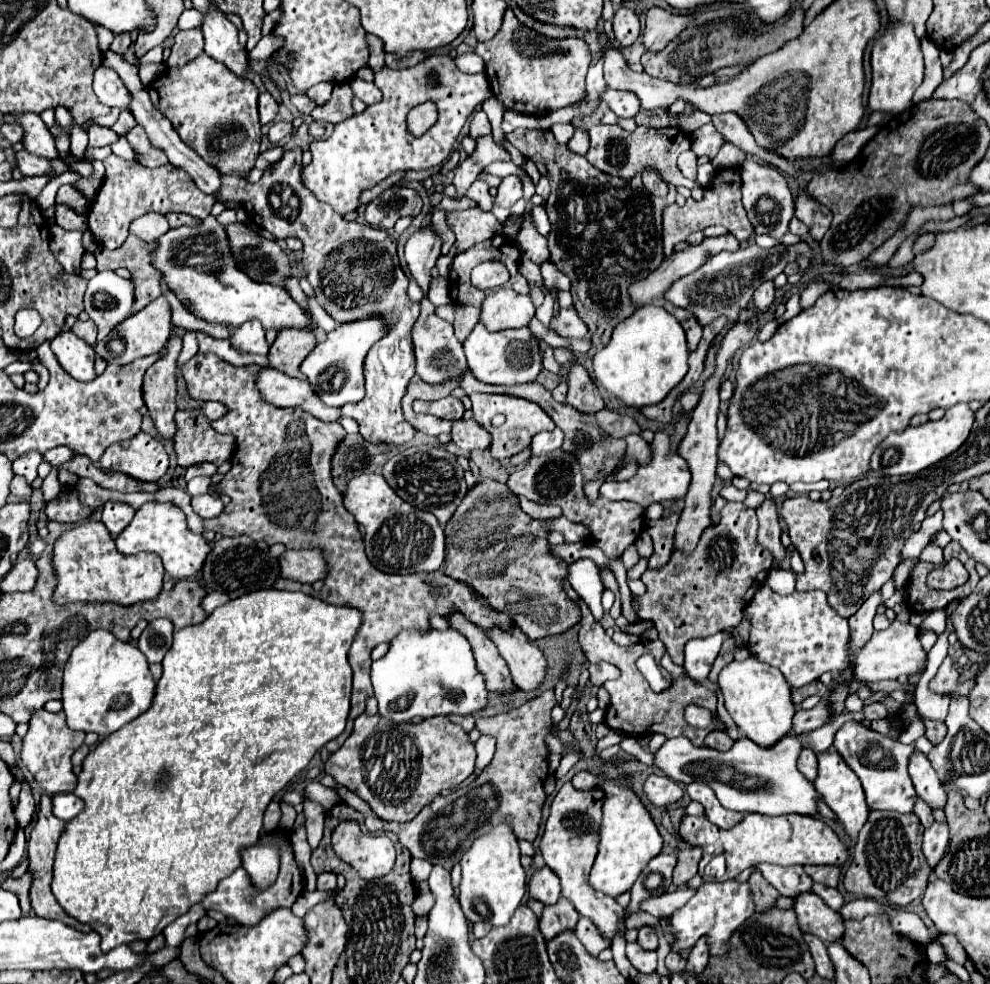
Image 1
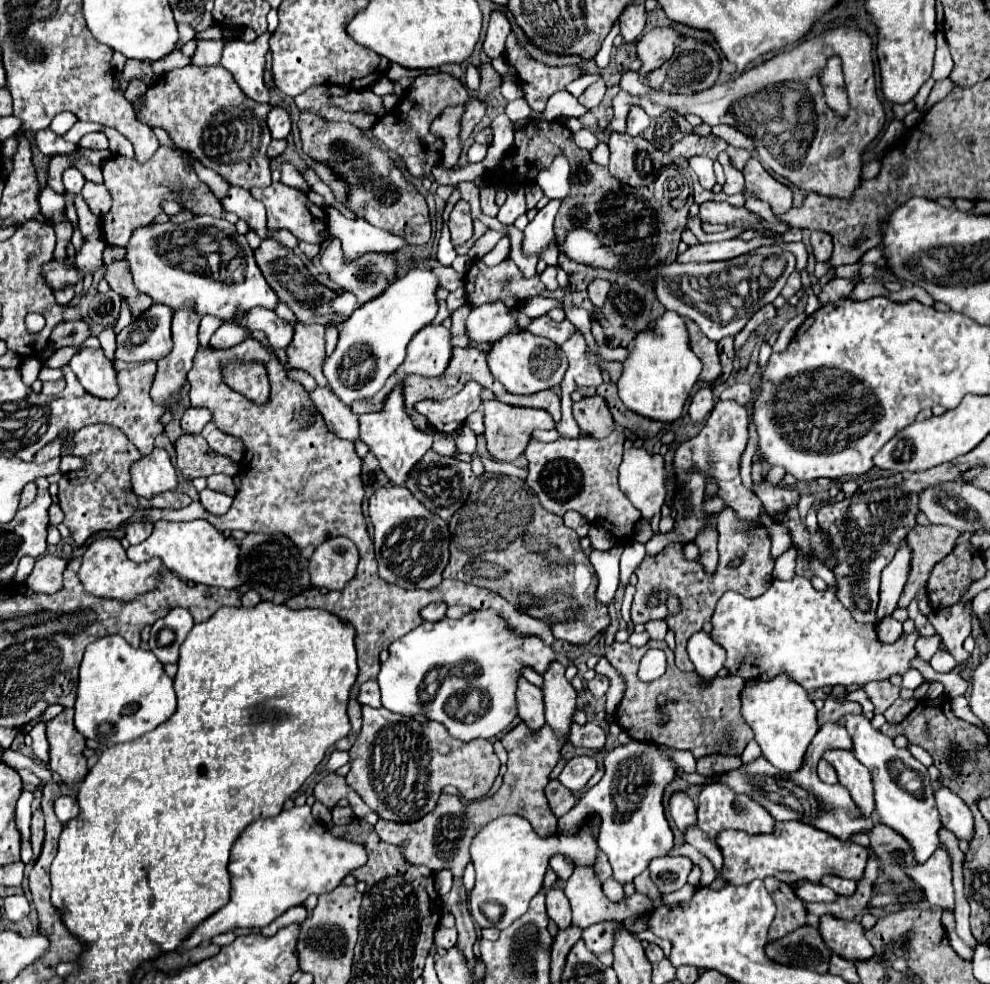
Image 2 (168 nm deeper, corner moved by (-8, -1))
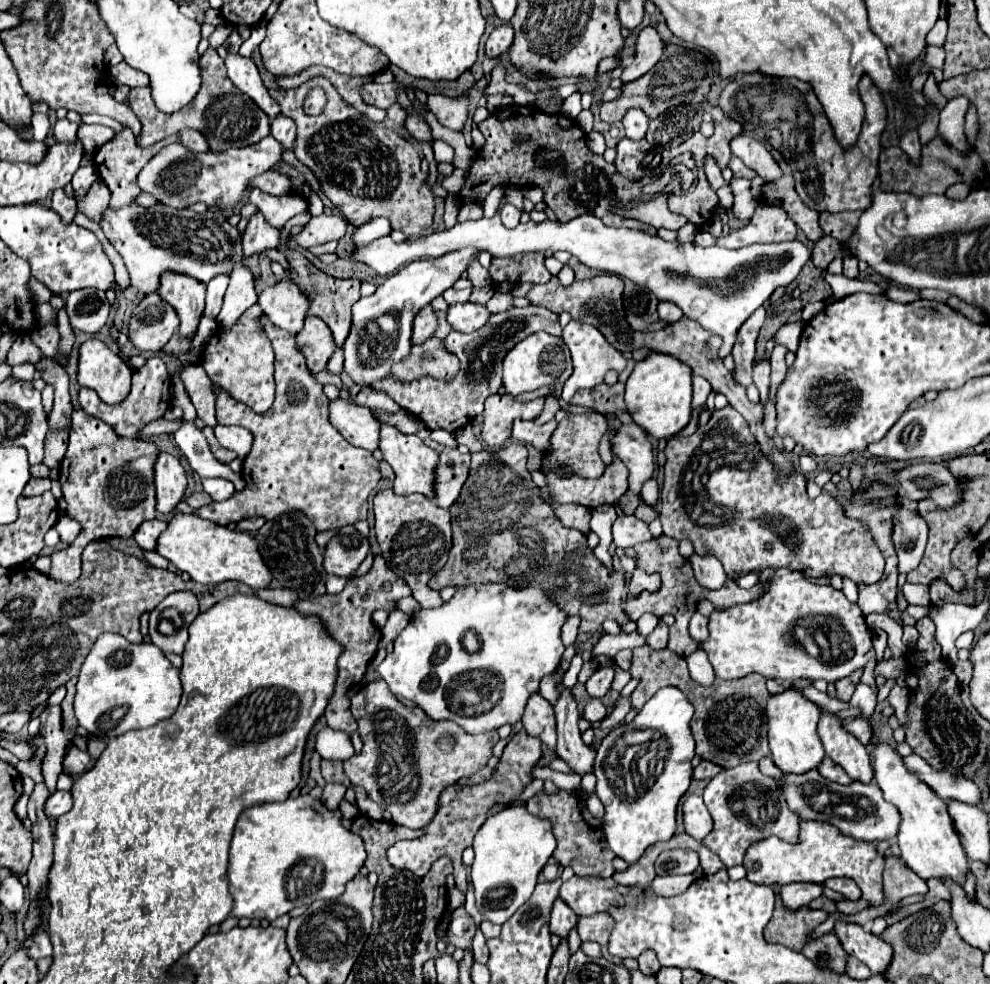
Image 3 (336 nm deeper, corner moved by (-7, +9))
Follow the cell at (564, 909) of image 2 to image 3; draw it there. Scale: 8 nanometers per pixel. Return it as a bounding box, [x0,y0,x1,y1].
[550,898,578,940]

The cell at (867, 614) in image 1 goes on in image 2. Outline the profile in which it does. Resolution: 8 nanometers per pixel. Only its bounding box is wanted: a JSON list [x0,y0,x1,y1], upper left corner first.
[877,540,911,622]

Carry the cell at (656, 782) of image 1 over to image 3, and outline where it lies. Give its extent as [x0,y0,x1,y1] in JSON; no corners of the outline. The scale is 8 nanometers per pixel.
[682,796,712,840]

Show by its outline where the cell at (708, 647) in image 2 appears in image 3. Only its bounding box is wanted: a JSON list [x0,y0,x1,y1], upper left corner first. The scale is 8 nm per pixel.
[690,612,708,644]

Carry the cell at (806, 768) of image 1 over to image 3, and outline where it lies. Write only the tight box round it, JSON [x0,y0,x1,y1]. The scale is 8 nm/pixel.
[818,756,854,784]

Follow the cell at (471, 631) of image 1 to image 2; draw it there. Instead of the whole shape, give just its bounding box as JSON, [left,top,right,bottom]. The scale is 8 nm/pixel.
[517,678,545,730]

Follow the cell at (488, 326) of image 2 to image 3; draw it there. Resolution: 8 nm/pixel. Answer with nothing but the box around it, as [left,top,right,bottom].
[446,302,490,334]

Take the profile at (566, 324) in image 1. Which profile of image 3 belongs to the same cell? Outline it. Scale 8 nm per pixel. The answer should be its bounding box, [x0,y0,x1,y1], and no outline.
[370,306,562,432]

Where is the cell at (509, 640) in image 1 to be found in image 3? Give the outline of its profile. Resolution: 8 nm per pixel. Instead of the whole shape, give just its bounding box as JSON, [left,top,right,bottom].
[552,674,594,776]

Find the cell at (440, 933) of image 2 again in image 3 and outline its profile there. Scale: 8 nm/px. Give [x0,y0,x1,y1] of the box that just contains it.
[446,906,476,950]

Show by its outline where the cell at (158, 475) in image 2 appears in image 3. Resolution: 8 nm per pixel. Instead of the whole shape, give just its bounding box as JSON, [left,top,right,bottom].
[156,452,186,516]

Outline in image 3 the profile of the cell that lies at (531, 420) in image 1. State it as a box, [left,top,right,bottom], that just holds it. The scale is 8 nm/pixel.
[482,394,544,448]

